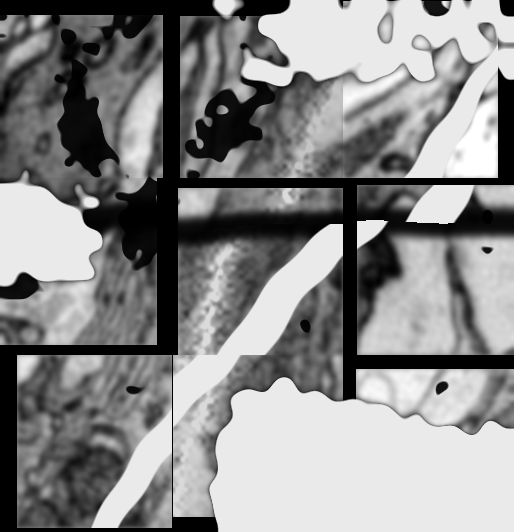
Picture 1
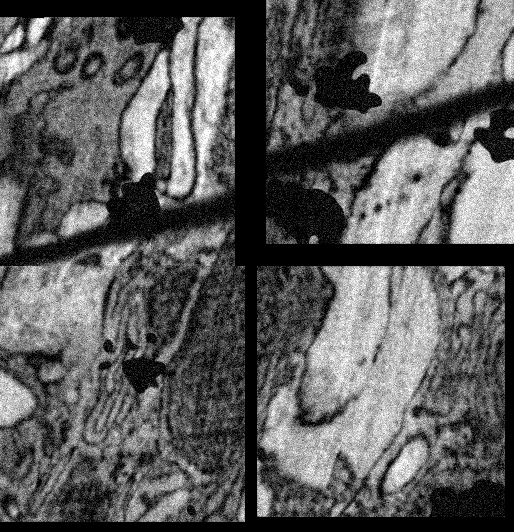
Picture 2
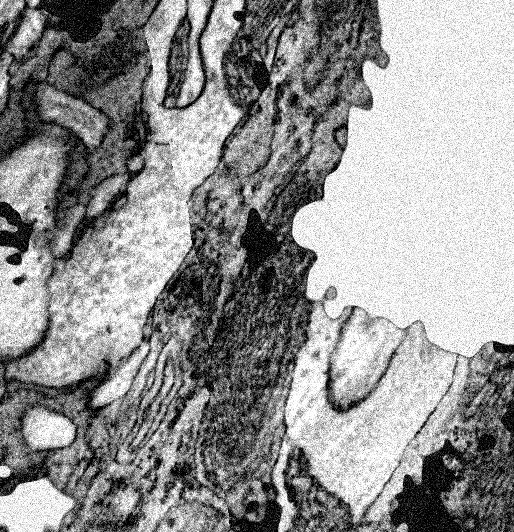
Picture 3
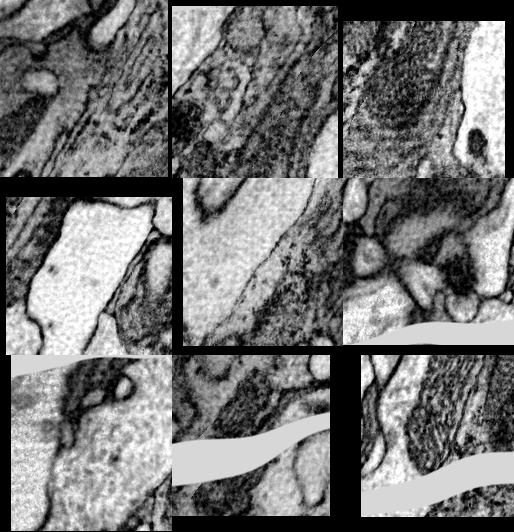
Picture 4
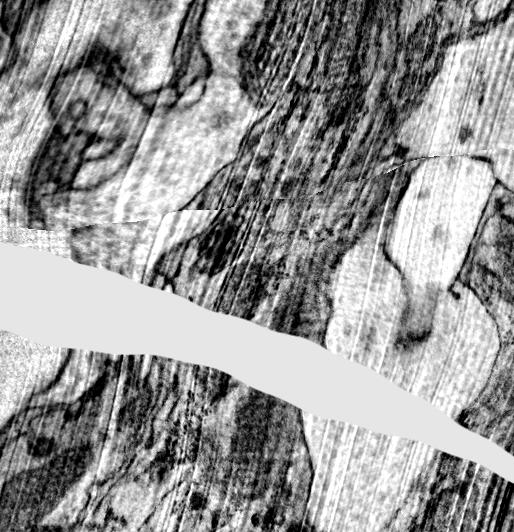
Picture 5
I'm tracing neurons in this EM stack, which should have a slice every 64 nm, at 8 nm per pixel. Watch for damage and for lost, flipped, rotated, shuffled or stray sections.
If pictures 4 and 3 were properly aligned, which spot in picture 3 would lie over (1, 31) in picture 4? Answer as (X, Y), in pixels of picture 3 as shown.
(16, 381)

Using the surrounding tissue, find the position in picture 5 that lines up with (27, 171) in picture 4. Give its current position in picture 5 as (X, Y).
(62, 519)

